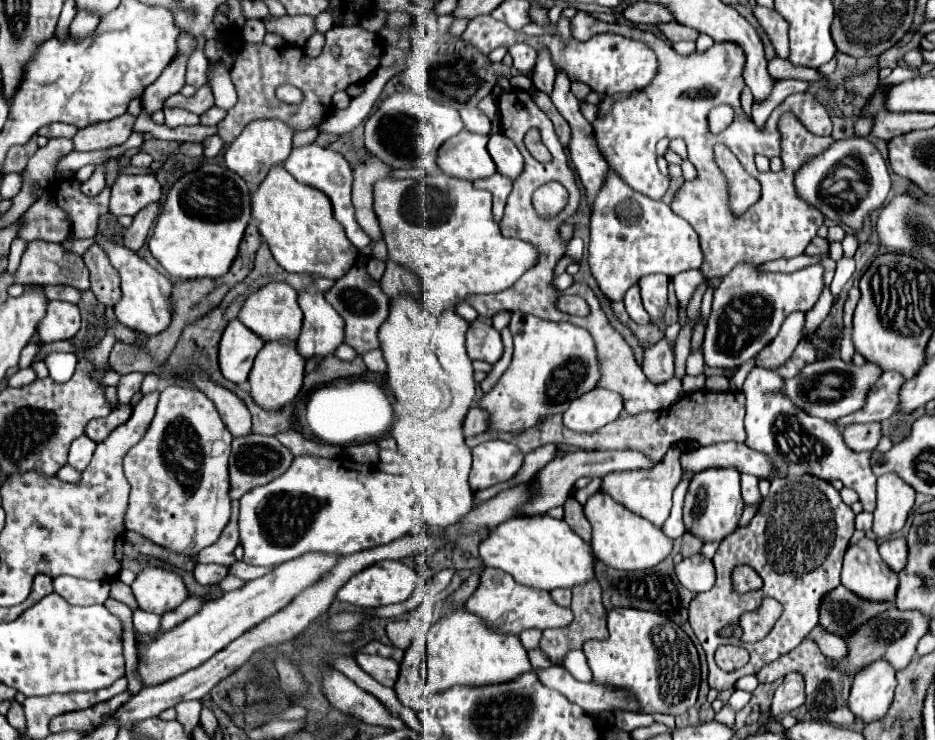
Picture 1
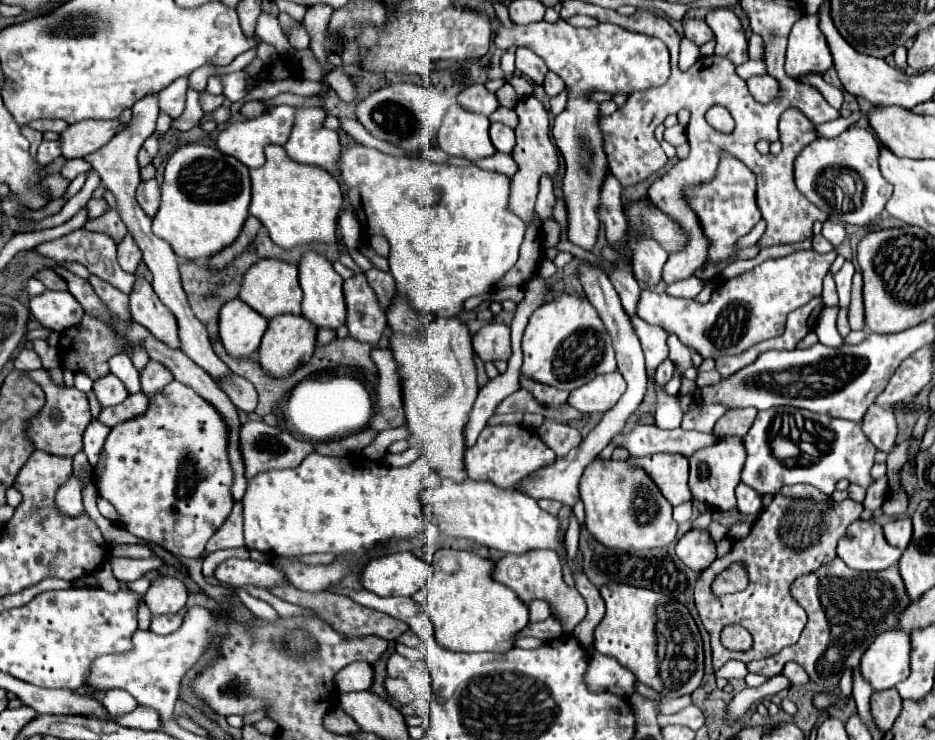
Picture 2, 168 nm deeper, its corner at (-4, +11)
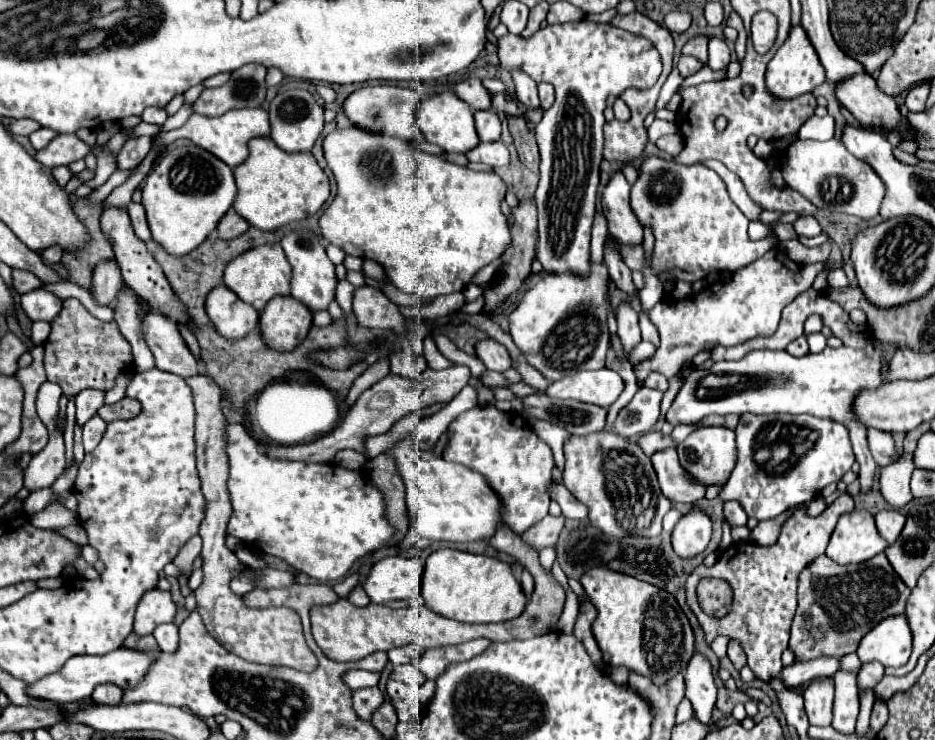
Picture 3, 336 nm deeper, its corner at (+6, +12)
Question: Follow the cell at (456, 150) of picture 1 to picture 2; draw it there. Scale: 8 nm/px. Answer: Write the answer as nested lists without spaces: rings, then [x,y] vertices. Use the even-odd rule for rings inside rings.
[[[454,105],[438,131],[438,147],[454,157],[464,157],[470,163],[476,163],[488,155],[494,155],[496,149],[488,135],[490,121],[484,115],[470,113]]]

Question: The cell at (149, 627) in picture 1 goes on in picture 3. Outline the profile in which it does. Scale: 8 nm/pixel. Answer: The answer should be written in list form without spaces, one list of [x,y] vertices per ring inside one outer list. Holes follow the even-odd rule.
[[[174,624],[156,626],[154,638],[156,638],[156,642],[158,642],[158,646],[160,646],[162,652],[174,652],[174,650],[178,650],[178,626],[174,626]]]

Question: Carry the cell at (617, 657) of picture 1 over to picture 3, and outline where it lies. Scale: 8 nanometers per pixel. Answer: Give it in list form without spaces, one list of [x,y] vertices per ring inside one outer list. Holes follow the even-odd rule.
[[[604,566],[590,568],[582,574],[580,582],[596,608],[592,634],[608,666],[626,666],[648,676],[654,684],[664,684],[686,668],[694,654],[694,632],[672,594],[628,574],[606,570]]]

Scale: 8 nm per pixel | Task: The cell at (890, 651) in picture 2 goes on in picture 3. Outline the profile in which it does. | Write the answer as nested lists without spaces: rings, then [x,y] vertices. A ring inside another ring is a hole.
[[[906,614],[898,618],[884,618],[860,642],[858,656],[862,662],[878,660],[884,666],[904,666],[912,652],[912,634]]]

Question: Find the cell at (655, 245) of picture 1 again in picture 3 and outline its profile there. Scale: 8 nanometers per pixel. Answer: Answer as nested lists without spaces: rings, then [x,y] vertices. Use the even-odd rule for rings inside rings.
[[[622,304],[616,314],[618,320],[618,338],[622,342],[622,348],[626,350],[626,356],[630,354],[632,348],[638,346],[640,338],[640,328],[638,328],[638,314],[632,310],[628,304]]]

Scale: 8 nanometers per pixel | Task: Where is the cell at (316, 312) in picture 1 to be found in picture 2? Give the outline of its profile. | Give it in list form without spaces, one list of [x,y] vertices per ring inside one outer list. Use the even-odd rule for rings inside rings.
[[[310,251],[302,257],[300,265],[300,287],[304,291],[304,301],[302,301],[302,315],[314,323],[318,329],[326,327],[326,329],[338,329],[340,325],[346,323],[346,303],[344,303],[344,295],[342,295],[342,277],[332,269],[332,263]]]

